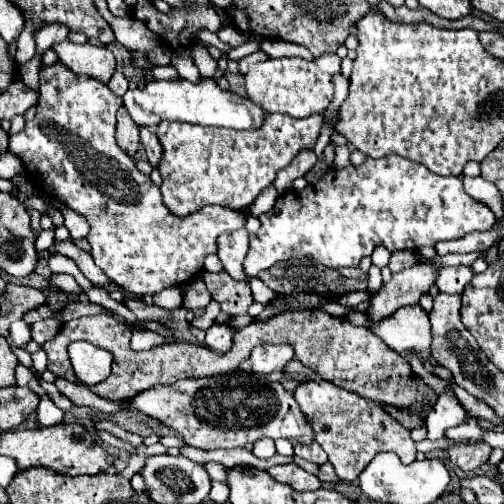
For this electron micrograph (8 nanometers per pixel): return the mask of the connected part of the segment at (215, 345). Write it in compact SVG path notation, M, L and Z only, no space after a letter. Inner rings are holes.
M211 325L205 335L205 343L215 351L227 351L231 347L233 331L227 325Z

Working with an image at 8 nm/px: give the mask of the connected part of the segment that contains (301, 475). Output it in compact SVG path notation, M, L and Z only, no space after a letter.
M289 463L289 465L275 465L269 467L267 473L281 483L289 483L295 491L317 491L317 487L321 487L321 481L315 475L309 475L307 471L303 471L299 465Z

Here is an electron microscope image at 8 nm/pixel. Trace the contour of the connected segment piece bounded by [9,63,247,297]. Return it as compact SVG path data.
M61 63L41 67L39 75L39 103L37 115L33 121L25 123L25 129L9 137L9 149L21 155L21 161L29 173L29 179L35 187L45 191L49 197L65 203L75 213L83 215L91 227L87 241L91 245L91 255L97 267L117 283L121 289L133 295L155 295L167 287L185 285L189 279L203 271L203 261L207 255L217 251L217 237L223 231L235 231L245 227L247 211L229 211L225 207L209 205L185 219L169 215L161 199L159 187L135 167L135 161L117 147L115 139L115 115L123 105L105 83L89 79L87 75L77 75Z

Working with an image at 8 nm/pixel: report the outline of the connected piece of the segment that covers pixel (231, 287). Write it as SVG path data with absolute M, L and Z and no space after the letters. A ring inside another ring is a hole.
M203 271L201 279L207 285L211 297L221 305L221 311L229 315L245 313L247 307L253 303L249 285L237 283L231 275L227 275L227 271L219 271L219 273Z

